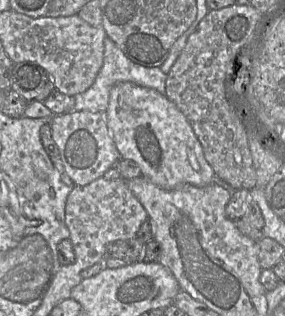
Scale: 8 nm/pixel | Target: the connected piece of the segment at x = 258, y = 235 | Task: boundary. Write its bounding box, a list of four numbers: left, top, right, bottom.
[226,189,264,242]

